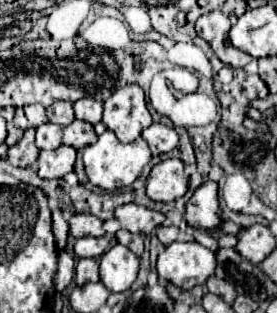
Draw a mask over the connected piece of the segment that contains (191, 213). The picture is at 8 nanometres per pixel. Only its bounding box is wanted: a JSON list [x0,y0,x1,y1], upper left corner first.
[185,182,223,230]

